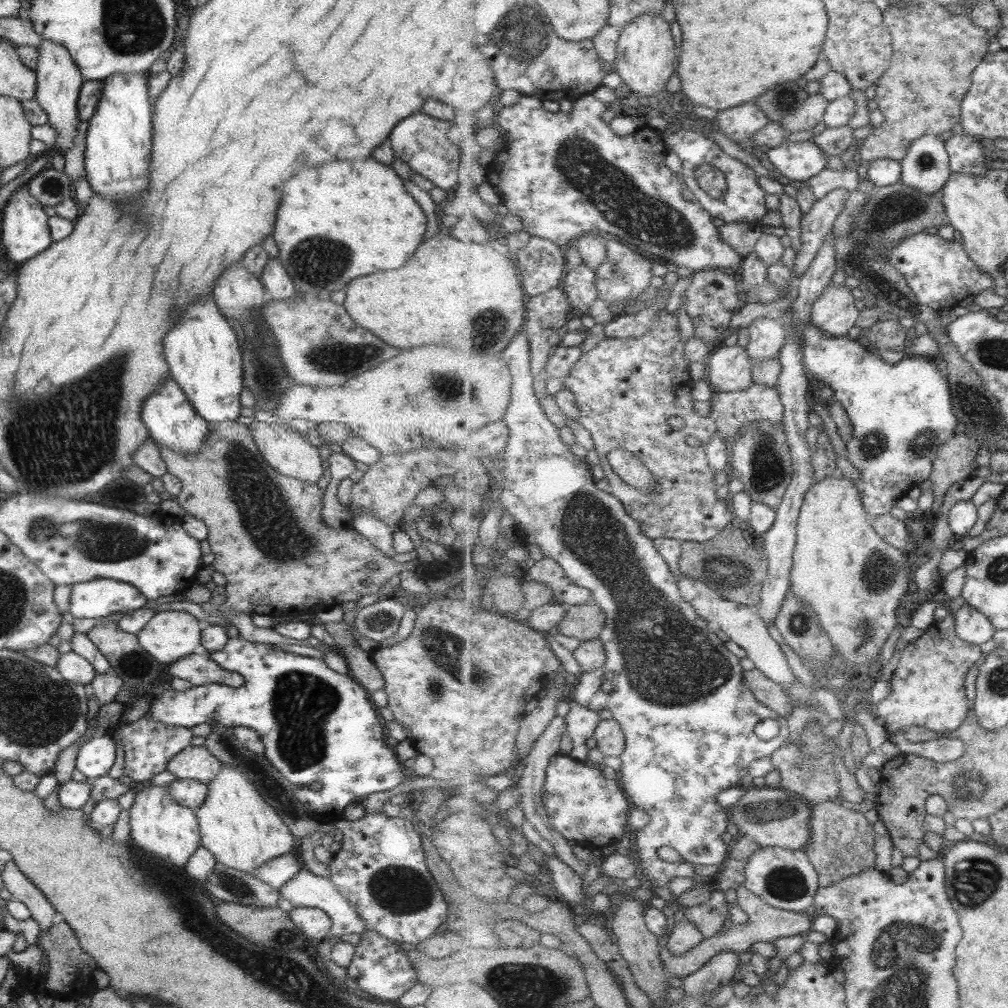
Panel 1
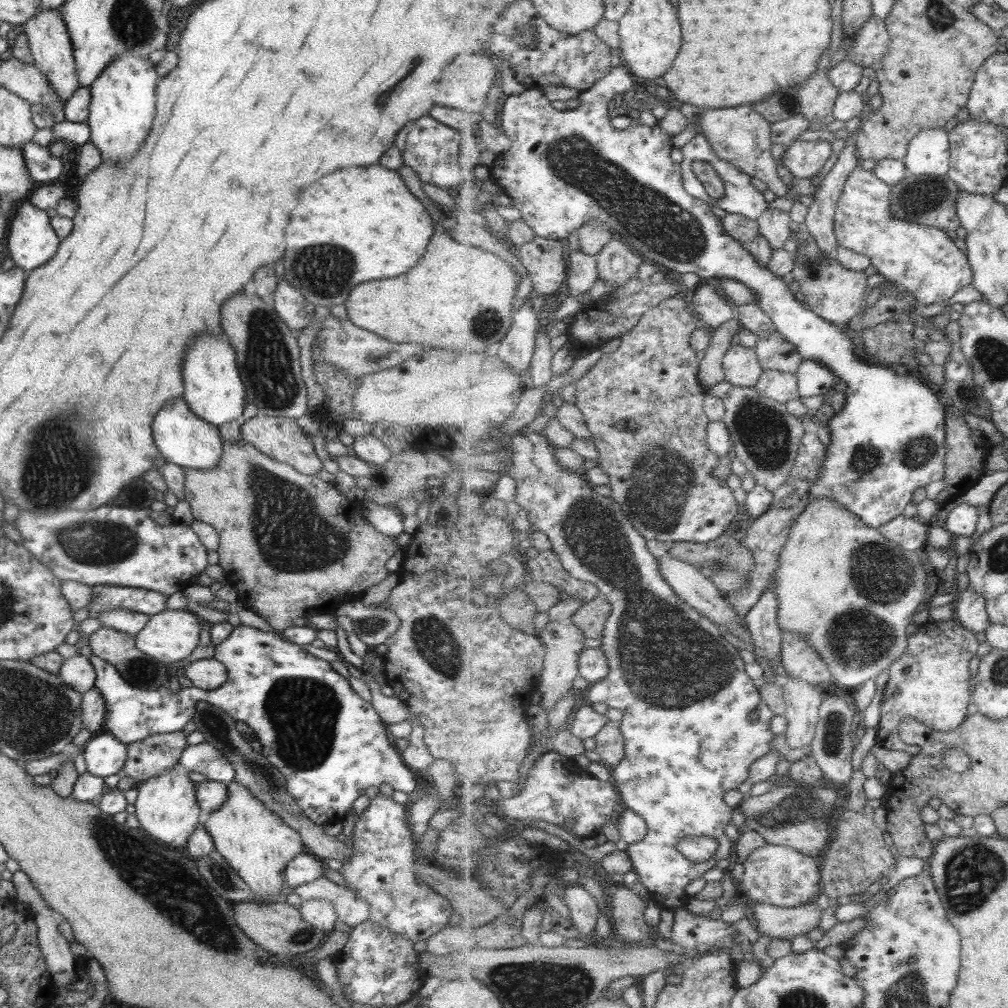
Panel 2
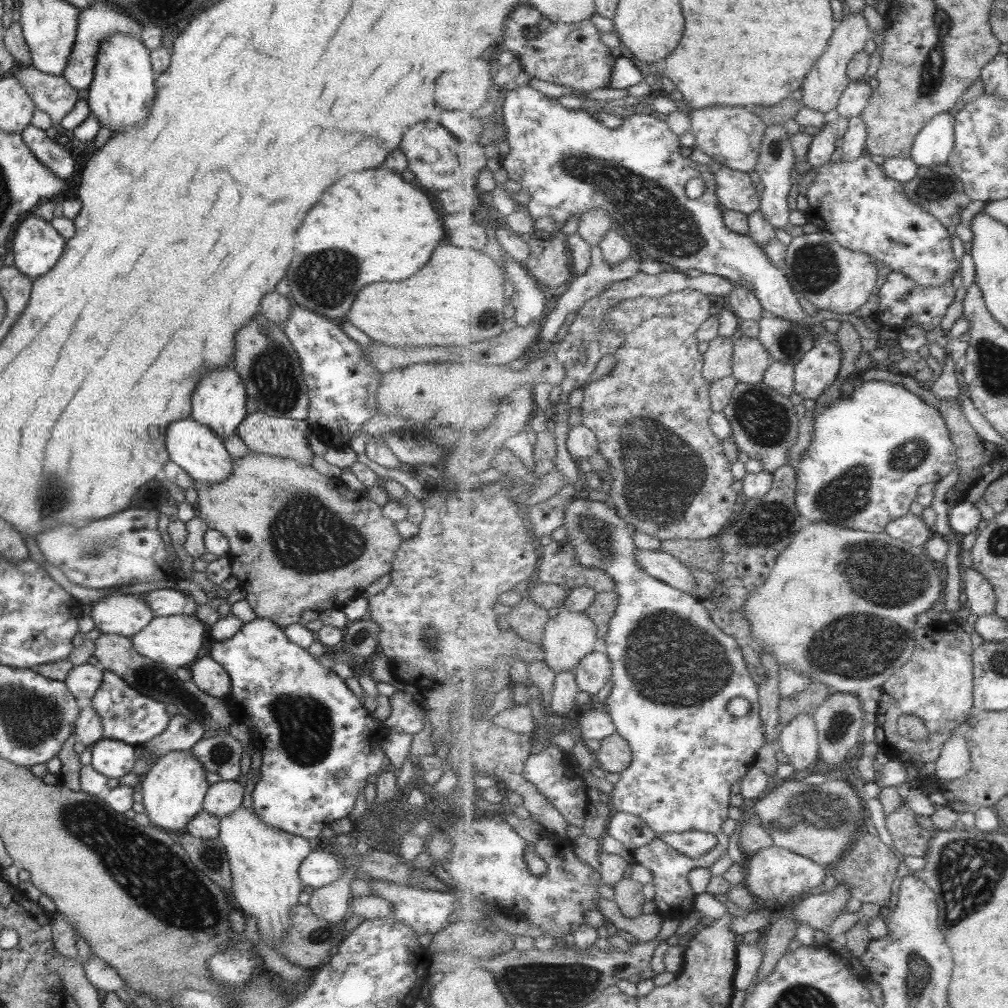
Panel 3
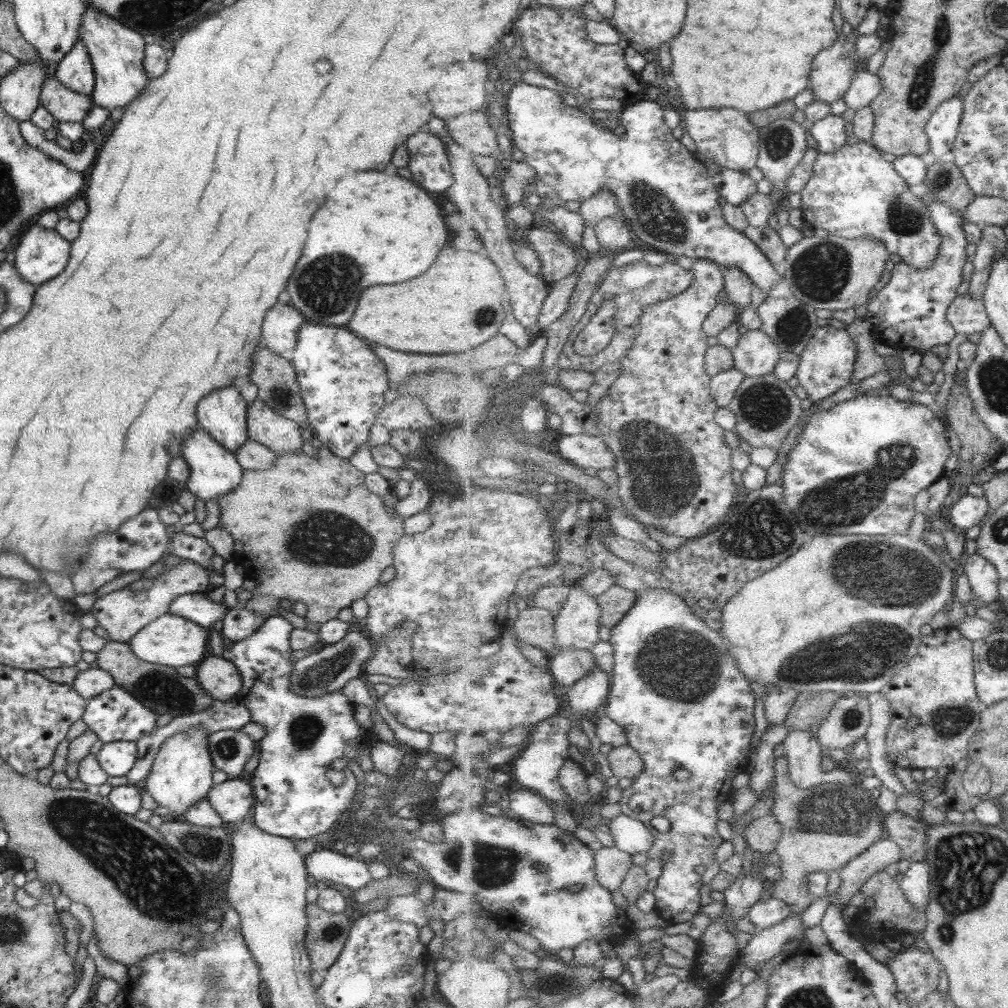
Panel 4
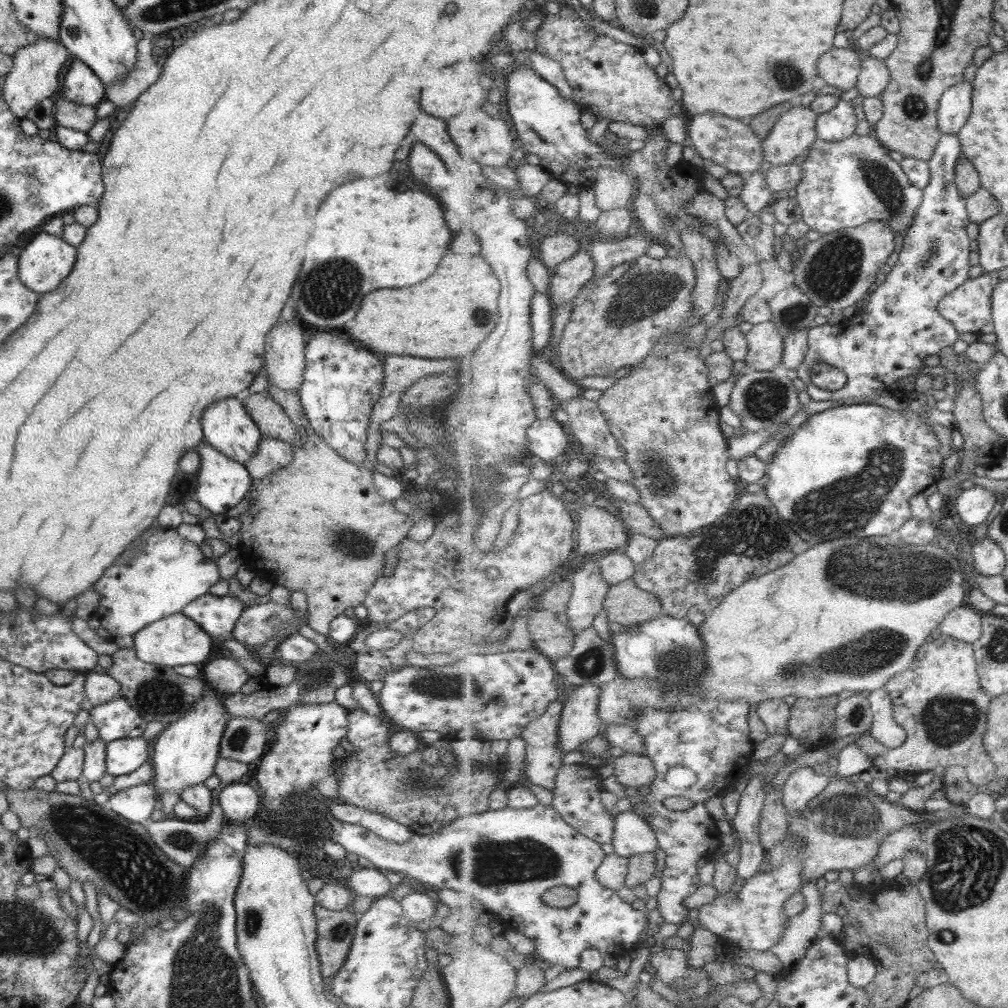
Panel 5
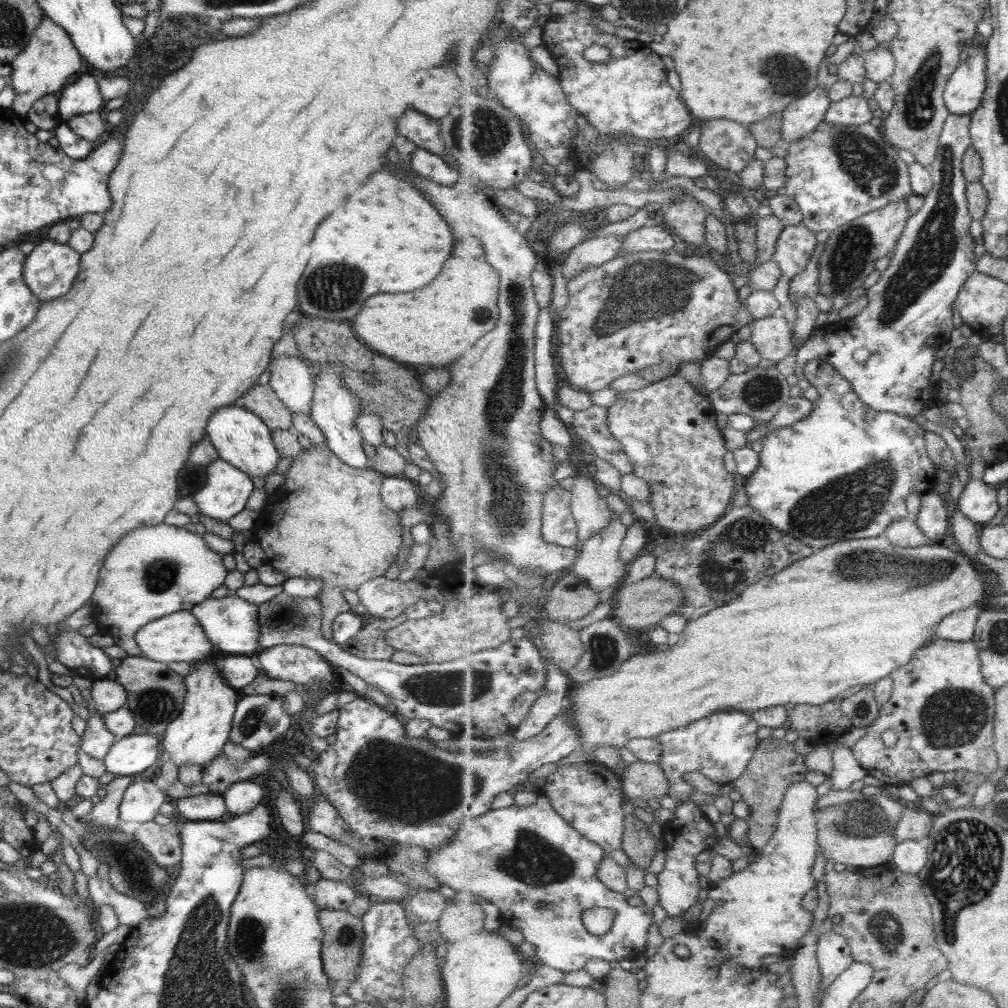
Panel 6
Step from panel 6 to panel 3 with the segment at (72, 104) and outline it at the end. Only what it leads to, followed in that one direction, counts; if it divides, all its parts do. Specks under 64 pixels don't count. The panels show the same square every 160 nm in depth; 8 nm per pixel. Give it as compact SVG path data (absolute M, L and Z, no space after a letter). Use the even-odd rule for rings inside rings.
M105 1L92 2L86 9L80 10L77 17L76 35L74 44L67 59L62 77L80 94L83 94L90 85L93 78L99 45L112 34L129 34L141 41L142 26L129 15L122 13L116 4Z

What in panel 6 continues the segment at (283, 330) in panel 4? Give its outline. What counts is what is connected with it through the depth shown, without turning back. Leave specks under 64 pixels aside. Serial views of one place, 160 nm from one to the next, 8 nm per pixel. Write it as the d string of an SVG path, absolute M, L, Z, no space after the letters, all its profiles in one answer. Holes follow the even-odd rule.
M280 355L272 358L268 386L277 399L293 413L309 415L313 394L313 375L309 364L301 357Z

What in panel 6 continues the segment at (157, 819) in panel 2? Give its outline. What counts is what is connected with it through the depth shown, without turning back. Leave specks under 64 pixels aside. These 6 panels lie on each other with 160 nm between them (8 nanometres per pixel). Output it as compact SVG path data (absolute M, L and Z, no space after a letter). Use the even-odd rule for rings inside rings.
M201 660L192 664L193 669L185 676L185 696L181 712L165 728L160 750L164 759L171 761L175 768L183 765L205 767L209 761L221 755L222 747L228 740L230 722L240 697L240 692L225 683L215 665Z

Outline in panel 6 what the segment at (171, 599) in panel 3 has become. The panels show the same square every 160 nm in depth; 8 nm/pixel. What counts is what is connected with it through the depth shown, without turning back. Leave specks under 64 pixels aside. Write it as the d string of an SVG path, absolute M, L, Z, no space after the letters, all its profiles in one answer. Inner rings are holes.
M227 594L222 598L207 597L199 604L188 610L195 620L201 625L207 640L216 646L217 650L227 652L230 655L251 656L257 654L260 649L257 646L257 611L256 606L247 601Z

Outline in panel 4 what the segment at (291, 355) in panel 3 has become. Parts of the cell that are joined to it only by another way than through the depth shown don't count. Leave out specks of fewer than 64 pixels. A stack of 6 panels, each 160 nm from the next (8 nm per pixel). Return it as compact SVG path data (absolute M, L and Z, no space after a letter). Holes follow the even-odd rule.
M261 340L254 348L251 358L248 382L257 387L257 399L279 416L283 416L298 424L306 424L306 416L308 414L301 396L299 396L299 384L297 384L294 366L288 357L271 353Z

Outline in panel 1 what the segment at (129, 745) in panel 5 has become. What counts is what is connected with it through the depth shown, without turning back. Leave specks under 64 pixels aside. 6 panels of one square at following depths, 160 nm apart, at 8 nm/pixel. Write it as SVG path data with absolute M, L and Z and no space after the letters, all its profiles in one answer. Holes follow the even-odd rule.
M101 735L91 738L77 750L75 770L78 770L85 780L93 780L107 775L115 761L115 743L110 736Z

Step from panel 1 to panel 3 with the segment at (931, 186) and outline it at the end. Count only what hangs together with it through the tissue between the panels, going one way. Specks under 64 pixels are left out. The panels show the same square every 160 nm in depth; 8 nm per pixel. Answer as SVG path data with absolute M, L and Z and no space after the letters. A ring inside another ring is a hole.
M949 112L931 119L914 140L912 159L919 165L947 165L955 148L956 117Z

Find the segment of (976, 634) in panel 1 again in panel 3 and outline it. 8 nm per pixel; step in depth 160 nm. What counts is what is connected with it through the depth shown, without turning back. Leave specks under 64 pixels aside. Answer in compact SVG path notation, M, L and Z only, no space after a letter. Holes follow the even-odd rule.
M963 569L964 601L972 614L980 616L993 615L997 604L996 589L985 578L980 569Z

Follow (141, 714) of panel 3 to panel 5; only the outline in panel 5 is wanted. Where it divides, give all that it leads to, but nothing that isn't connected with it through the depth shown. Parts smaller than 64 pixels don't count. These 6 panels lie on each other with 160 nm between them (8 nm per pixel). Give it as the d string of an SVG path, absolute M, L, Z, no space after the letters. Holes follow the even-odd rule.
M121 696L97 706L88 706L88 709L91 722L99 733L99 741L105 744L113 740L141 737L145 730L145 721Z

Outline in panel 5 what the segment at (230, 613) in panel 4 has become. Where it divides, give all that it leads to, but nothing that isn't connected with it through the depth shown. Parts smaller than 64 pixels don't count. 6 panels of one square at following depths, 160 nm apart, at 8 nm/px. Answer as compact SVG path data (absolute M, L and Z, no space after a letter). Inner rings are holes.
M291 602L286 605L266 603L243 607L234 620L232 638L247 648L259 646L273 637L283 640L307 622L307 614L300 616L292 610Z

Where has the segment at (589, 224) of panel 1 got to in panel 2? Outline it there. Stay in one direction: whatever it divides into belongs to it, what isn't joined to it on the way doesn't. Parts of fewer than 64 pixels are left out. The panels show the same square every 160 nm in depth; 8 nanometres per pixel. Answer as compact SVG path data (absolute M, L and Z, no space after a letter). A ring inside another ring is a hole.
M624 63L619 64L617 67L596 83L595 87L591 87L588 91L583 92L583 99L580 100L580 105L574 109L562 109L557 110L551 106L552 100L547 98L547 95L542 89L526 88L525 91L516 95L509 95L504 100L495 106L493 115L490 119L490 123L493 126L495 138L501 140L509 145L509 150L499 153L497 160L493 163L493 166L487 168L483 174L483 193L492 193L500 198L508 198L508 202L512 203L515 208L518 208L522 212L522 219L535 231L536 235L543 236L545 238L565 241L569 238L569 234L573 230L579 230L584 224L594 219L600 219L601 222L607 223L608 227L613 231L620 234L621 238L627 243L631 244L638 251L639 254L643 255L645 259L650 262L654 262L662 270L678 275L680 273L694 273L698 276L701 281L715 281L723 279L737 280L747 284L755 296L759 298L759 306L764 312L773 320L777 331L785 336L789 342L792 342L799 351L799 354L804 360L820 360L821 364L832 368L832 371L836 373L836 376L847 384L847 394L850 395L849 399L845 402L845 408L841 412L837 413L837 416L833 416L829 422L828 427L830 429L830 444L826 446L826 459L824 467L821 469L819 478L816 483L811 487L810 502L815 499L835 499L837 502L843 504L846 509L853 512L854 515L860 516L861 520L864 520L869 526L878 529L883 527L884 524L891 522L896 516L899 516L905 512L907 504L912 503L913 497L917 489L926 487L933 481L943 480L945 476L945 454L947 454L947 448L945 448L945 436L948 434L946 429L946 415L947 409L943 402L935 396L935 392L925 384L923 385L923 374L908 371L908 375L900 376L897 372L887 366L875 366L868 364L866 361L860 360L853 354L853 346L855 342L852 338L849 338L847 334L841 332L839 326L833 325L831 321L825 320L825 318L818 316L815 312L812 312L811 308L808 308L806 303L800 303L795 300L791 288L789 288L790 282L788 278L777 276L765 265L761 265L761 262L757 261L757 258L753 257L753 254L746 248L745 244L736 237L729 235L724 229L723 219L717 218L713 214L713 208L711 204L694 197L692 193L684 187L684 173L682 166L671 160L671 150L673 150L673 136L667 134L663 128L660 128L656 122L650 124L643 123L641 120L631 121L631 125L627 129L619 130L611 125L611 118L609 117L609 110L611 109L612 100L616 95L620 95L625 91L630 91L636 83L637 78L630 72Z

